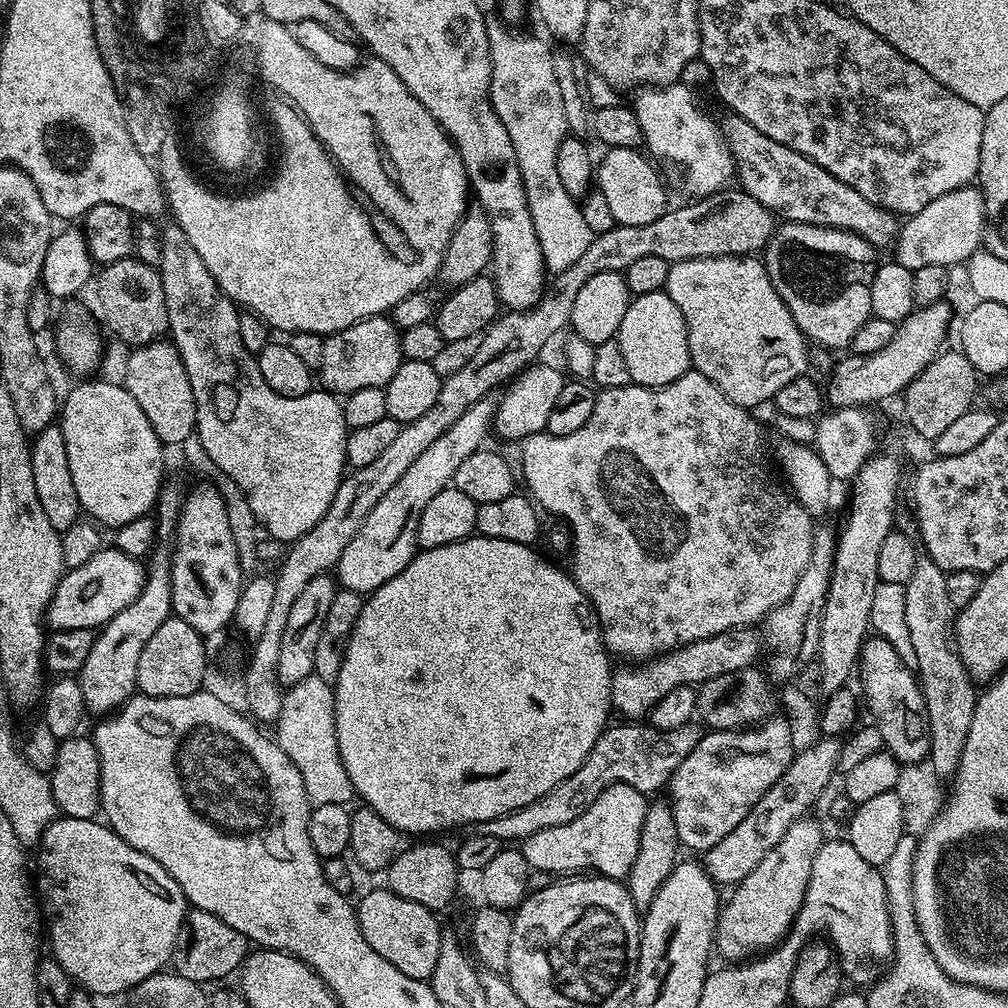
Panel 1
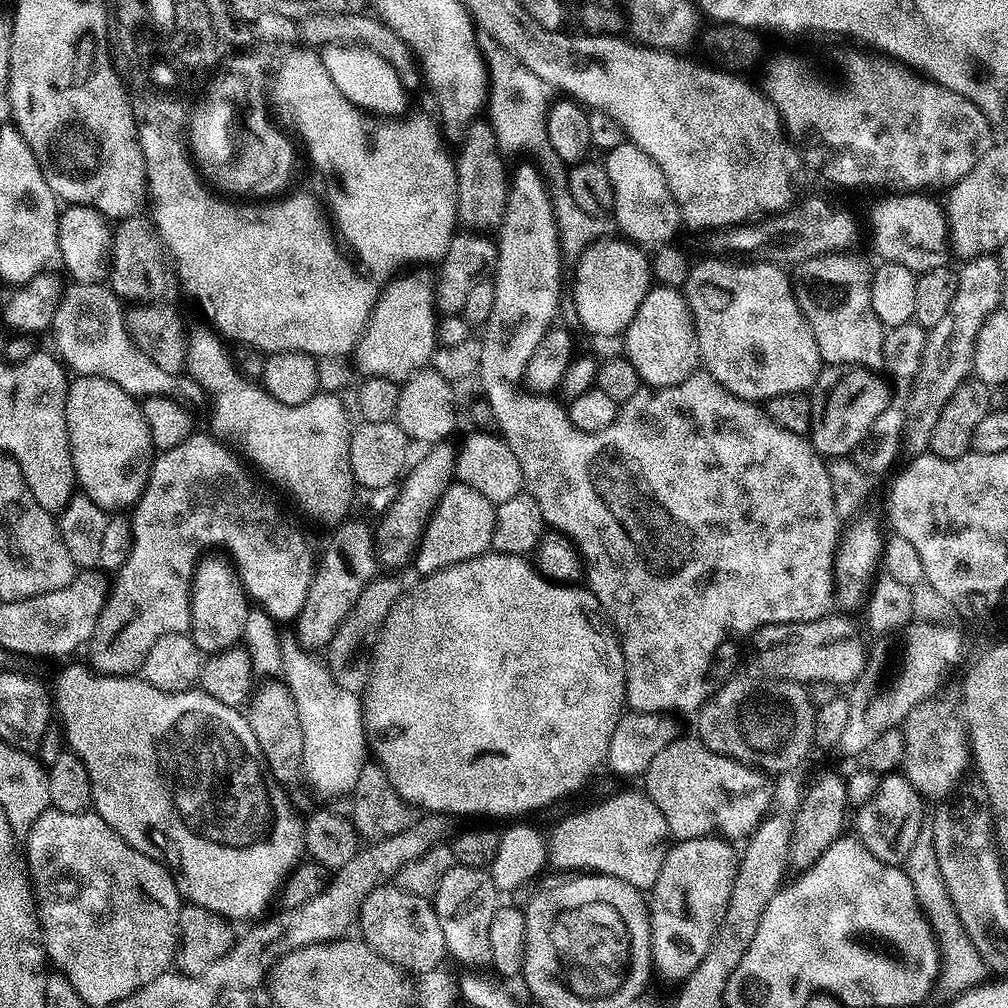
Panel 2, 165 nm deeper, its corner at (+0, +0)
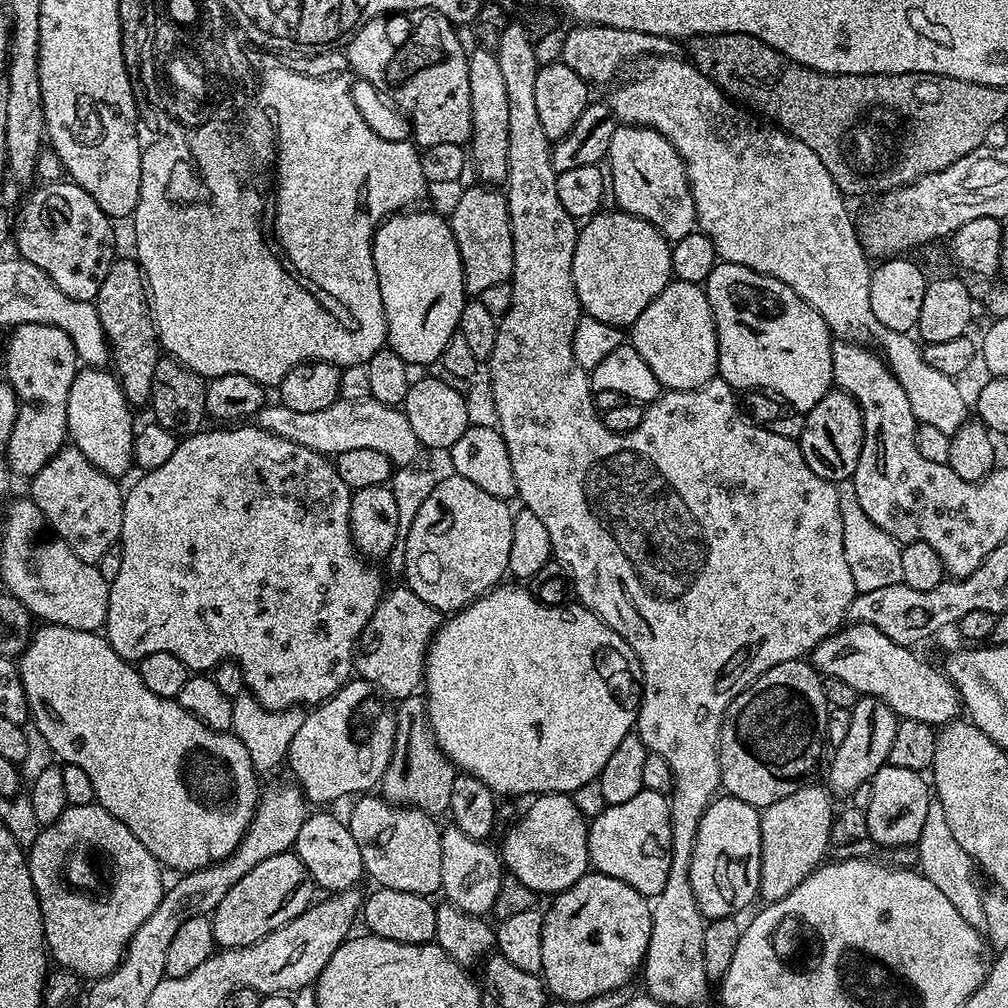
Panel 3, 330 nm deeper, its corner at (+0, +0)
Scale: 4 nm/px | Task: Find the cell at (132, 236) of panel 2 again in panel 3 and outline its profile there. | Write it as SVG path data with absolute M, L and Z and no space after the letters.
M132 258L113 259L106 274L106 282L102 282L102 290L98 290L94 303L108 341L111 363L116 363L114 375L119 380L120 388L124 391L129 405L139 410L152 399L154 366L158 366L162 359L160 337L156 335L156 321L152 318L148 282L139 263Z

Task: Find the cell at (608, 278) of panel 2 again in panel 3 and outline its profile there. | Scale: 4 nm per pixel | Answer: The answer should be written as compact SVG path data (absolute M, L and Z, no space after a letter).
M611 211L597 212L577 231L572 273L581 309L598 322L627 329L673 279L672 244L650 222Z

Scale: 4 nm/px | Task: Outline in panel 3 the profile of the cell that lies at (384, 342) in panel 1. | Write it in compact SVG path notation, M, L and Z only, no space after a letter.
M401 210L389 216L376 229L376 236L372 239L372 257L388 323L387 347L392 348L394 354L398 354L398 358L405 360L409 366L435 365L442 350L446 350L446 342L457 335L460 326L460 315L466 303L464 271L451 223L436 212L412 211Z

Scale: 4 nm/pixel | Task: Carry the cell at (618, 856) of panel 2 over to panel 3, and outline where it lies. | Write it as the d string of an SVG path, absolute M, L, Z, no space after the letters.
M645 790L626 802L607 805L588 825L588 858L595 871L626 882L645 898L655 898L666 886L672 861L669 797Z

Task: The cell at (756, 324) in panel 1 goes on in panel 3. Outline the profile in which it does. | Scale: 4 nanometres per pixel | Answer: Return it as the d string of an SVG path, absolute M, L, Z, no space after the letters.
M717 262L702 285L708 296L710 310L714 314L714 326L718 338L719 379L734 390L759 390L773 396L781 396L794 410L808 413L833 387L832 346L834 337L824 319L790 286L778 282L778 278L755 272L746 266Z

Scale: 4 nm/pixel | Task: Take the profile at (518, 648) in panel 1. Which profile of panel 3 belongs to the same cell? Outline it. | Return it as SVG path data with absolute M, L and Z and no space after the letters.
M497 586L491 592L485 592L472 604L458 612L453 612L441 623L440 629L432 637L432 643L426 649L422 665L422 692L426 697L426 715L432 728L432 737L445 756L461 773L478 778L495 792L497 797L528 796L535 798L545 792L563 792L571 794L591 780L599 777L602 766L614 754L618 742L626 738L635 729L636 714L640 710L640 690L642 681L638 675L640 664L632 655L630 646L618 633L583 606L553 606L536 599L524 586L504 588Z

